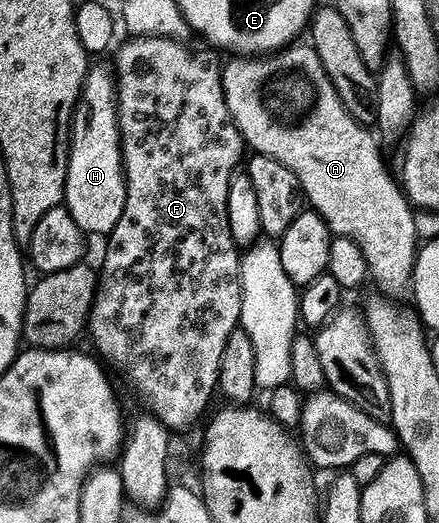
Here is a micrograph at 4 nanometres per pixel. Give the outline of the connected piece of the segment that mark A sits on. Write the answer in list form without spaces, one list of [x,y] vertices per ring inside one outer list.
[[[297,45],[264,56],[230,57],[230,62],[220,67],[221,87],[227,106],[246,147],[253,154],[266,154],[291,168],[301,185],[304,201],[326,222],[330,234],[353,240],[366,258],[368,277],[378,282],[377,290],[395,296],[393,294],[412,283],[413,267],[419,258],[414,207],[398,179],[389,175],[381,159],[382,143],[378,135],[347,112],[335,84],[331,84],[331,76],[327,76],[323,68],[323,60],[319,60],[312,45]]]

